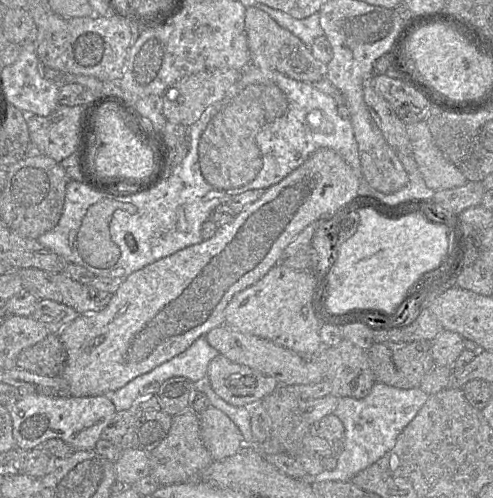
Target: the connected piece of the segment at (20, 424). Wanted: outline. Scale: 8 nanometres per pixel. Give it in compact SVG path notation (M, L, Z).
M22 393L8 404L12 418L15 448L31 451L50 439L60 439L75 450L95 449L103 429L117 412L109 395L75 397L71 395L52 395Z

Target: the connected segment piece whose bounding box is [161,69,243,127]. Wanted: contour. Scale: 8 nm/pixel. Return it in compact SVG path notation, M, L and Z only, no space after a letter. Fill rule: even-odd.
M233 69L203 71L181 78L162 94L163 114L168 121L178 122L186 127L191 126L209 106L225 97L228 90L239 80L242 71Z

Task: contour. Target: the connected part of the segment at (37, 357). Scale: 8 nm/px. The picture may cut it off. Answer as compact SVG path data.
M57 334L24 349L17 357L17 368L44 376L61 376L66 363L66 350Z

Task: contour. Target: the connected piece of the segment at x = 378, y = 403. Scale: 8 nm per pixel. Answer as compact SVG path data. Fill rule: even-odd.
M376 382L369 394L362 399L339 398L334 414L339 417L345 427L344 449L337 456L338 464L334 470L324 470L316 477L310 478L350 481L395 446L400 433L416 417L428 398L429 394L419 387L397 388L381 382Z

